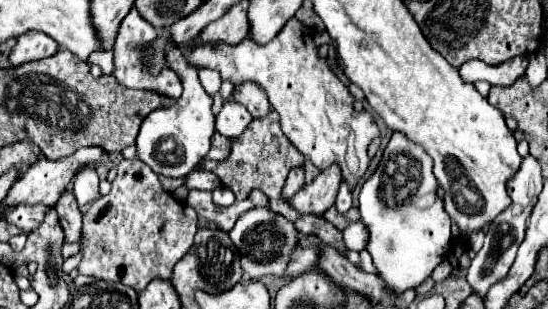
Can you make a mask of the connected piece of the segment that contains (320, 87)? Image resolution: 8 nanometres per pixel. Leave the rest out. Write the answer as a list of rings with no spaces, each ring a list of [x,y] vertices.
[[[293,17],[285,23],[285,27],[271,39],[267,45],[257,45],[251,39],[243,39],[239,45],[201,45],[199,49],[193,49],[187,45],[181,45],[181,51],[185,59],[193,67],[209,67],[221,73],[221,79],[229,79],[235,85],[241,85],[243,81],[255,81],[259,83],[267,97],[271,107],[279,113],[281,117],[281,129],[287,135],[287,139],[307,157],[313,161],[315,167],[327,169],[329,165],[337,163],[341,169],[341,181],[347,183],[347,187],[355,189],[359,179],[365,175],[369,167],[369,157],[367,157],[367,145],[379,137],[379,127],[373,121],[371,115],[355,115],[353,109],[353,95],[349,89],[337,79],[337,75],[329,69],[325,59],[319,59],[317,47],[313,43],[305,41],[303,35],[303,25]]]

